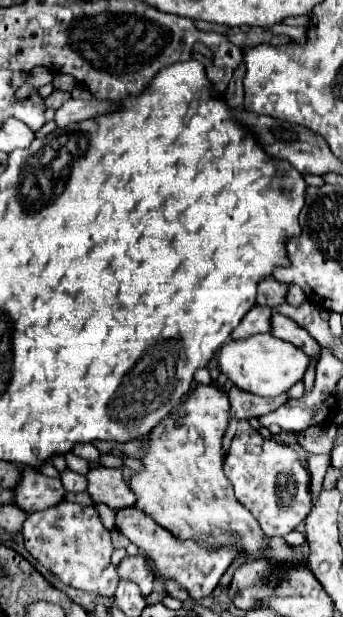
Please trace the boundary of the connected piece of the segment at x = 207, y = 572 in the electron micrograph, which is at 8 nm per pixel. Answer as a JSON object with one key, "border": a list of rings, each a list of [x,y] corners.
{"border":[[[134,506],[116,510],[116,530],[124,534],[132,544],[136,544],[140,554],[152,562],[152,568],[158,570],[164,586],[170,580],[178,582],[180,586],[186,588],[186,592],[194,600],[200,600],[212,594],[220,576],[226,572],[226,568],[236,556],[236,546],[222,546],[220,550],[218,548],[210,550],[204,544],[196,544],[196,540],[180,540],[172,536],[168,530],[164,530],[162,526],[158,526],[152,518],[148,518],[148,514],[144,514]]]}

